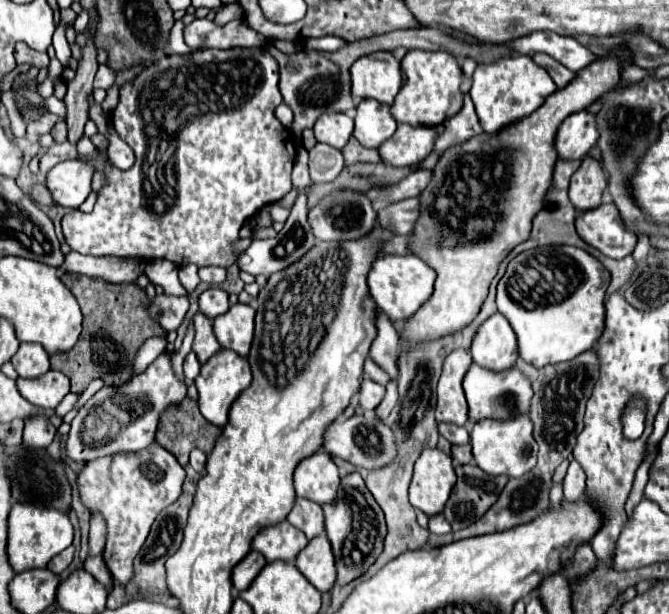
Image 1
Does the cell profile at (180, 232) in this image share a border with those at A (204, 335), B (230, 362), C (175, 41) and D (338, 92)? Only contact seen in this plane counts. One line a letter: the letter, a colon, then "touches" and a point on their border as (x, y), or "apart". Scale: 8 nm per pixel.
A: apart
B: apart
C: touches (181, 53)
D: touches (279, 73)

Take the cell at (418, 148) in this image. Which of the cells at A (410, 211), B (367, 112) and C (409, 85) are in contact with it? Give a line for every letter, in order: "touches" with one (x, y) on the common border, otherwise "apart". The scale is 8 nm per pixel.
A: apart
B: touches (389, 137)
C: touches (416, 125)

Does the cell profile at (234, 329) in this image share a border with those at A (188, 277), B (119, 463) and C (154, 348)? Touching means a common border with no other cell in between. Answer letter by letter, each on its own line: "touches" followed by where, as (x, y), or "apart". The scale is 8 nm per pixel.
A: apart
B: apart
C: apart

